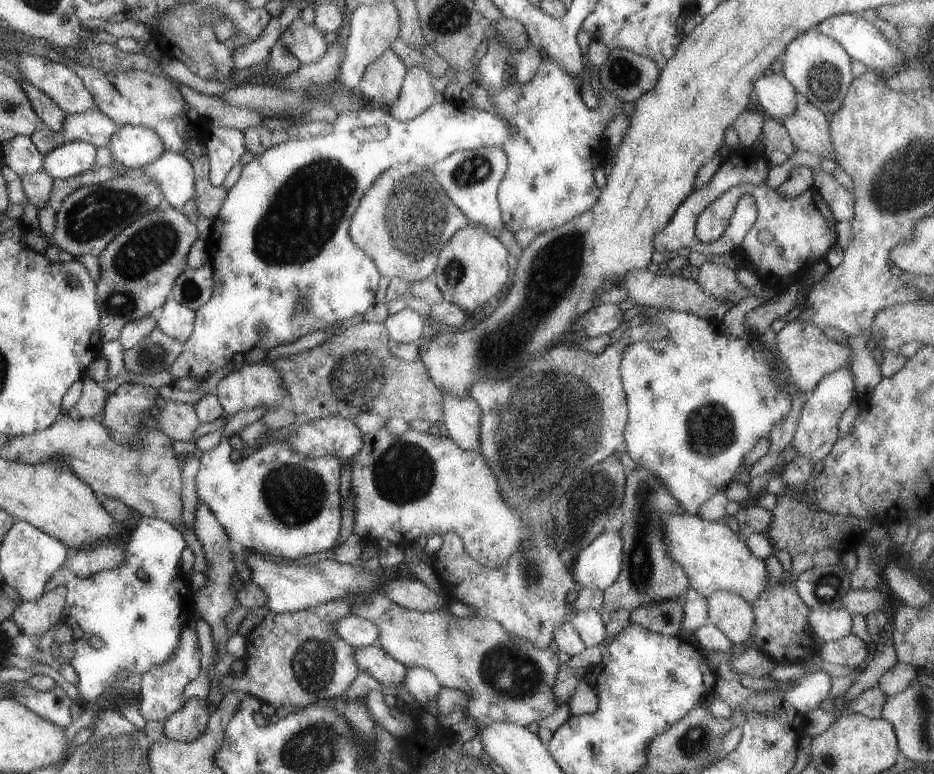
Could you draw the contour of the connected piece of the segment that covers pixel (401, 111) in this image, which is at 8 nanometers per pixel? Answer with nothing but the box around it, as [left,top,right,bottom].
[387,66,435,121]

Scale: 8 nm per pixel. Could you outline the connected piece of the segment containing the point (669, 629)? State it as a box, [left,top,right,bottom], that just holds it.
[629,599,683,636]

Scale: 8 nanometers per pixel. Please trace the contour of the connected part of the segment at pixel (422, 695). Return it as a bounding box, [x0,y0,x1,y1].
[402,667,443,708]

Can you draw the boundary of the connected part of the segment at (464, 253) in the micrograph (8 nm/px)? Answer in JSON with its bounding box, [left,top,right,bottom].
[430,224,512,314]

